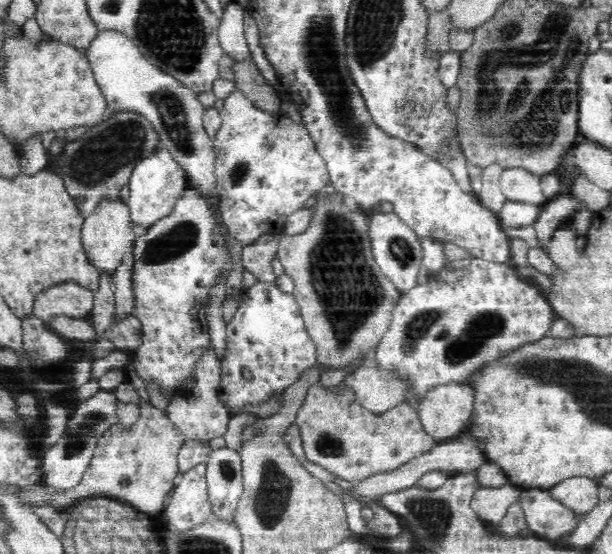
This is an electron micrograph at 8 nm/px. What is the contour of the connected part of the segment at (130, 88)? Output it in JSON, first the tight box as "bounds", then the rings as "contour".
{"bounds":[85,32,240,356],"contour":[[[100,32],[90,44],[90,50],[85,55],[90,65],[95,83],[101,90],[101,95],[110,113],[117,111],[135,111],[142,115],[158,133],[159,150],[166,150],[172,160],[184,171],[189,188],[200,195],[215,222],[217,236],[222,242],[227,255],[227,264],[220,267],[213,285],[210,285],[205,298],[204,326],[210,335],[208,342],[214,345],[218,356],[222,356],[225,341],[225,322],[222,320],[222,308],[226,302],[226,282],[228,274],[240,266],[234,262],[234,252],[230,250],[230,233],[226,221],[222,217],[220,197],[218,196],[217,154],[215,153],[213,137],[206,132],[203,114],[207,109],[198,101],[198,94],[188,88],[170,74],[155,68],[139,48],[127,37],[119,32]]]}

